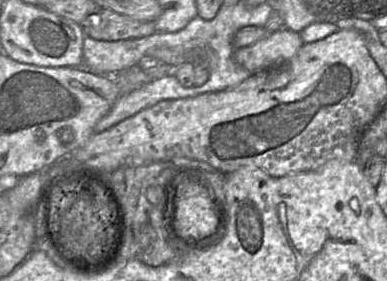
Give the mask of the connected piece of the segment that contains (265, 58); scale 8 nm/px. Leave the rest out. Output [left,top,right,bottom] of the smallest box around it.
[233,28,303,73]

